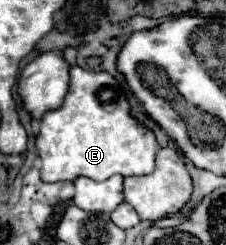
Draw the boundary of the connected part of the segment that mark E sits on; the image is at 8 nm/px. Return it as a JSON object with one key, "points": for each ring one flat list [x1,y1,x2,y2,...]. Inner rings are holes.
{"points":[[71,66,69,92,63,106,49,110,41,118,37,148,41,156,41,180,61,182,87,176,91,180,107,180,113,174,143,176,153,172,155,154,159,150,149,128,131,116,129,90,107,72,91,72]]}

